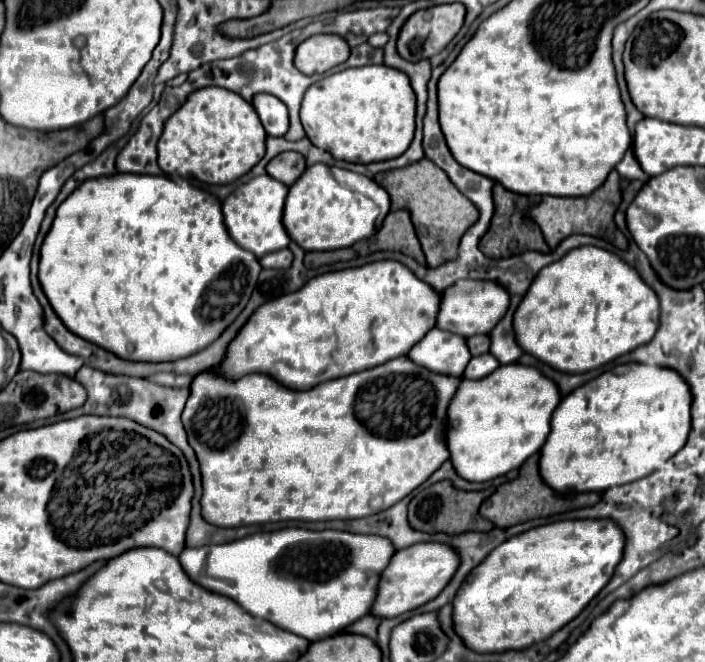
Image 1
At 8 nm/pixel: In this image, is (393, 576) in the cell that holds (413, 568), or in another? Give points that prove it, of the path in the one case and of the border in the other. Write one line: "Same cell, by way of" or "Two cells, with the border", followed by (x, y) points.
Same cell, by way of (401, 570)

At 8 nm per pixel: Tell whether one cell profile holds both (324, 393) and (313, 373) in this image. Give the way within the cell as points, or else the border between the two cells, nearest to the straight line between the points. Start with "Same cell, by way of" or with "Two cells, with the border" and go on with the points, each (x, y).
Two cells, with the border (259, 373), (272, 376), (281, 384), (287, 386), (287, 388), (308, 390), (323, 382), (342, 378), (343, 376), (350, 376), (351, 374), (373, 368)

